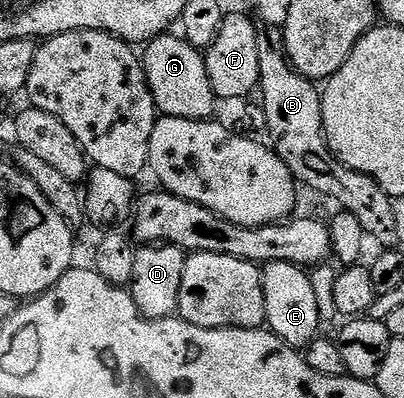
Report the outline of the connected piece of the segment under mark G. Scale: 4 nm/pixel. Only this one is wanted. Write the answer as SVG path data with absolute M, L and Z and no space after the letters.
M176 33L160 35L143 48L142 62L160 115L187 119L212 119L215 116L218 100L206 73L201 48L190 46Z

